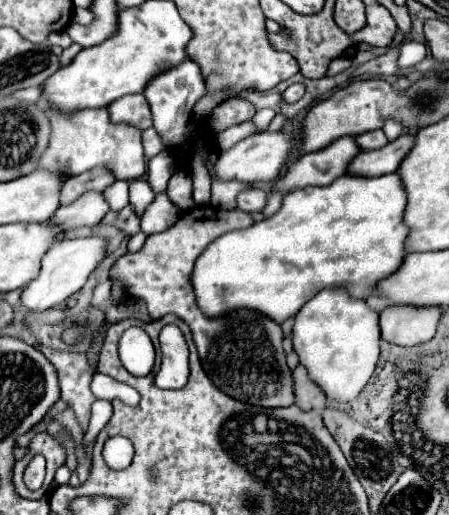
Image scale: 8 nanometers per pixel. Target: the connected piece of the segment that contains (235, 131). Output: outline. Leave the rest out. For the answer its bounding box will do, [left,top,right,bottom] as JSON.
[215,120,257,150]

